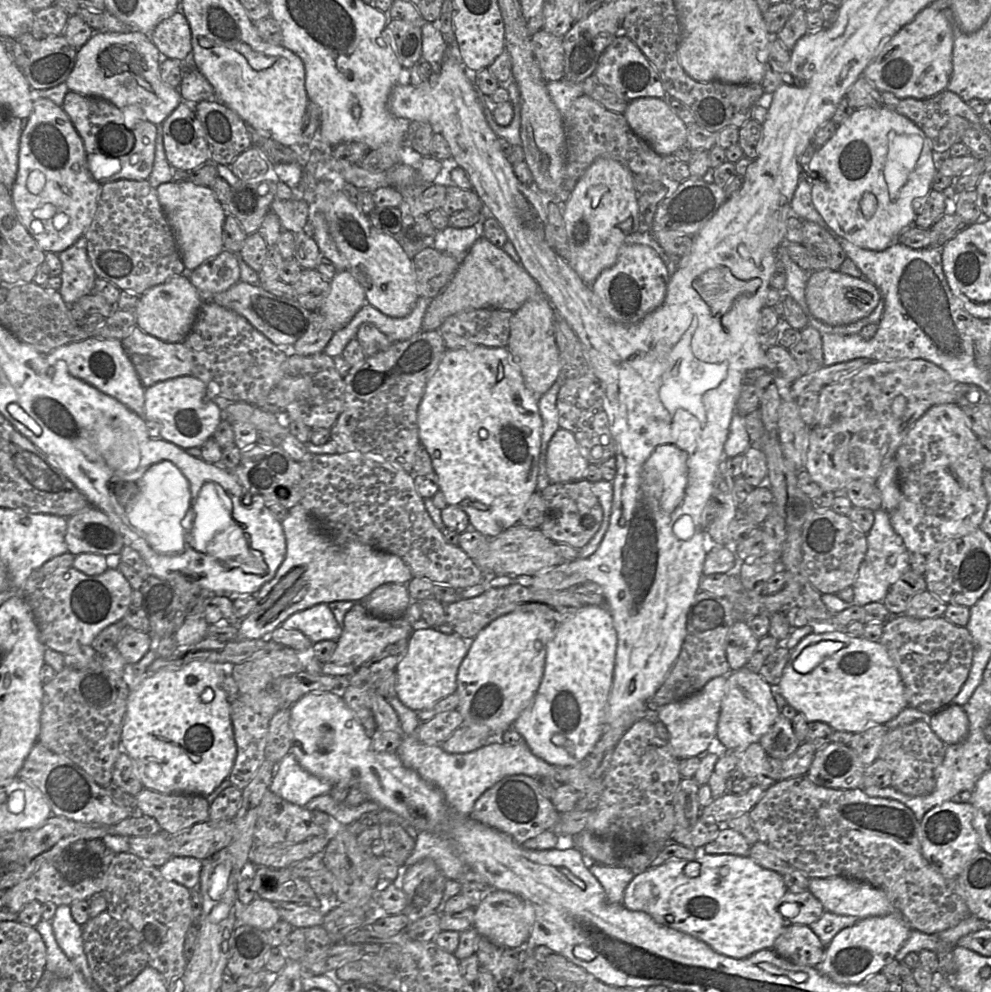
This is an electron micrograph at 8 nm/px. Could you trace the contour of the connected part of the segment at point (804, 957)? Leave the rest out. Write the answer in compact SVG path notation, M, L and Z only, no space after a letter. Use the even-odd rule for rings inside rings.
M789 924L775 940L772 950L794 964L818 966L826 947L808 925Z

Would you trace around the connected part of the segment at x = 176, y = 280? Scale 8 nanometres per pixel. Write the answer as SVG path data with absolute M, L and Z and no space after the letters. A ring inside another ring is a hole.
M185 275L174 276L139 297L135 308L136 326L165 342L182 342L191 331L203 301Z

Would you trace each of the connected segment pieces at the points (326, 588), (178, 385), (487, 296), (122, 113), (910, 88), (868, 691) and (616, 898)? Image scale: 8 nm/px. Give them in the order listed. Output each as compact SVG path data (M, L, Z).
M298 503L281 522L286 538L286 557L272 580L256 595L252 612L239 621L236 640L268 637L292 614L320 603L361 602L385 583L407 584L414 576L397 555L360 542L336 542L318 528L310 513Z
M186 375L145 388L143 418L160 424L161 439L186 450L202 447L213 436L224 413L213 400L207 398L206 385L194 376Z
M481 236L461 261L446 288L434 297L422 321L422 331L438 330L449 316L464 310L494 308L511 312L518 310L528 299L544 295L538 283L504 250Z
M69 90L62 108L82 138L90 169L101 185L120 179L148 180L154 164L157 126L145 120L139 107L120 109L106 100Z
M930 5L884 43L879 53L865 67L864 76L880 92L891 92L900 99L926 99L944 91L952 74L953 31L944 13Z
M841 629L821 633L813 631L805 636L790 651L780 683L773 687L790 706L805 716L808 723L825 722L835 731L862 732L886 723L908 706L901 675L886 648L879 641L850 637Z
M588 862L589 871L604 888L611 903L622 903L624 891L636 876L629 868L605 866Z

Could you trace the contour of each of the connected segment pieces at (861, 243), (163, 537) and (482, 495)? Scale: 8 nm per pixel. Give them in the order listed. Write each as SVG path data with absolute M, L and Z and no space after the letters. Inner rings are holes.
M865 107L856 109L853 114L838 128L835 134L821 148L817 150L810 162L811 170L818 173L818 178L813 180L811 188L812 202L825 223L839 236L845 238L856 246L873 251L883 251L898 243L898 237L906 228L913 225L916 217L916 202L925 197L931 190L931 182L937 172L938 156L947 153L935 153L931 142L925 133L907 117L898 114L888 107Z
M164 460L151 465L135 483L136 492L123 506L131 524L144 533L150 546L161 554L179 554L185 546L181 520L191 507L189 482L180 469Z
M485 346L465 347L465 348L456 349L456 350L447 349L436 372L427 382L422 400L418 407L417 420L418 420L419 440L420 440L420 443L425 447L425 449L427 450L431 458L433 470L436 473L437 478L438 478L439 490L444 494L447 504L460 507L467 513L469 517L469 521L470 521L470 529L475 529L481 532L483 535L487 536L488 538L494 538L498 536L501 532L503 532L504 530L508 529L509 527L513 525L520 525L518 524L518 521L525 509L525 506L528 503L531 495L535 491L537 491L537 476L538 476L538 463L539 463L539 457L540 457L542 419L541 419L539 409L538 409L537 397L532 393L532 391L526 385L524 378L521 375L521 372L512 361L511 355L508 349L506 347L485 347Z

